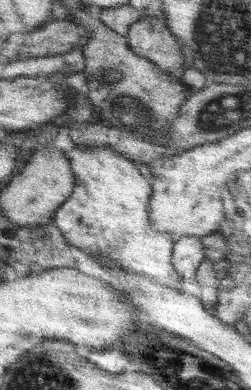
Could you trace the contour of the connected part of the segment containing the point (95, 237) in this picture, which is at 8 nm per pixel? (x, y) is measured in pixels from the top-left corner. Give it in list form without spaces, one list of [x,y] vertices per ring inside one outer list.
[[[101,144],[74,145],[72,149],[63,153],[72,168],[75,186],[70,197],[55,211],[54,221],[68,245],[73,250],[78,247],[96,257],[106,257],[110,263],[122,267],[124,271],[130,271],[130,273],[134,271],[150,279],[152,283],[174,289],[174,291],[183,291],[182,276],[172,264],[172,249],[174,249],[172,234],[160,232],[152,226],[150,216],[148,216],[152,186],[150,186],[150,181],[138,171],[135,163],[115,155],[109,147],[102,147]]]

